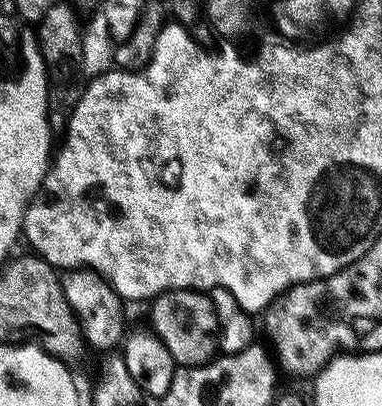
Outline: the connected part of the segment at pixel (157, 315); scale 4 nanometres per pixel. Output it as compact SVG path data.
M164 290L152 299L152 333L173 357L178 367L201 366L218 353L217 313L208 293L199 290Z

